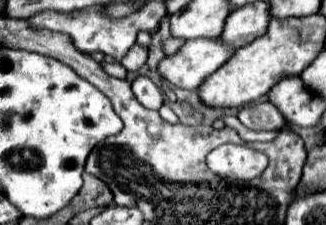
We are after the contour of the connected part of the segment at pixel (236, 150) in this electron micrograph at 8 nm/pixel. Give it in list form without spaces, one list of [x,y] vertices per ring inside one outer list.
[[[223,144],[209,152],[207,166],[223,178],[255,178],[255,170],[263,170],[267,166],[267,158],[249,146]]]

